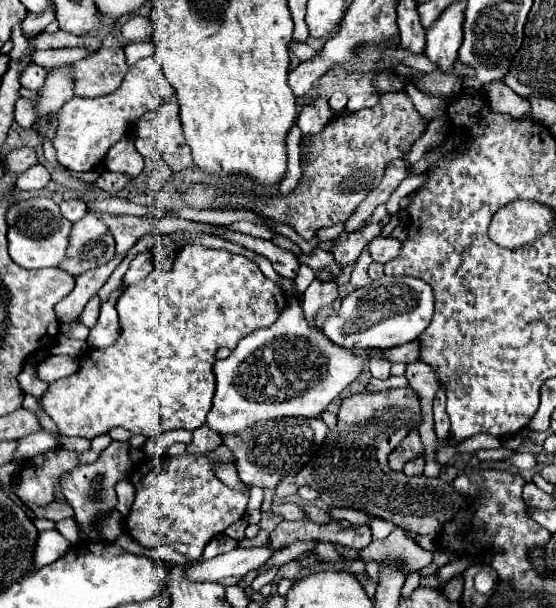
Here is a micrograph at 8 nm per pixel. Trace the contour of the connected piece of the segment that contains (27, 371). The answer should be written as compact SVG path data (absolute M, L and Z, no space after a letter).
M29 363L29 365L19 373L17 381L19 381L23 393L29 393L29 395L33 395L33 397L37 397L37 399L41 399L43 393L47 391L47 387L49 387L45 381L39 381L39 379L37 379L37 375L35 375L35 363Z

